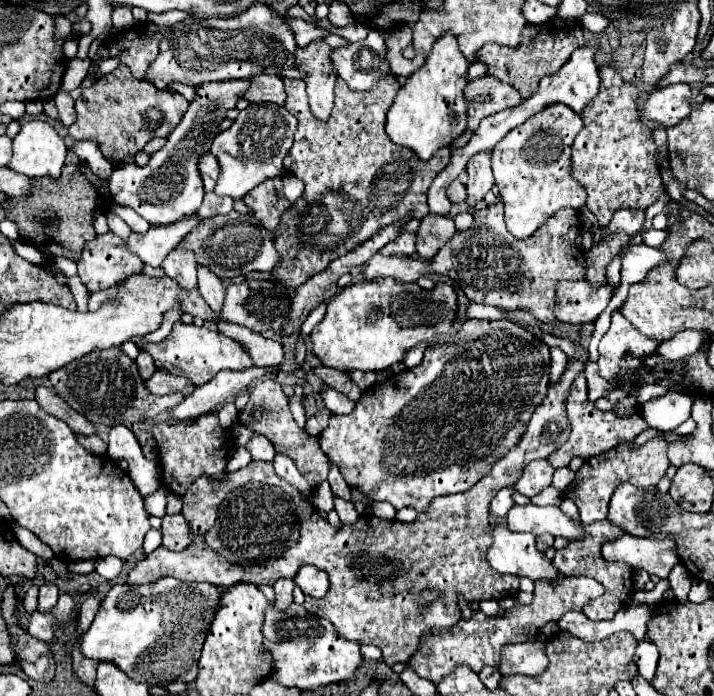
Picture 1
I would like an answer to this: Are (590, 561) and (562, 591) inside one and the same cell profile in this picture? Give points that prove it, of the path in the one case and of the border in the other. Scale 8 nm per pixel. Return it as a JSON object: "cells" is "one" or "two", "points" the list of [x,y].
{"cells":"two","points":[[560,577],[591,577],[604,586],[605,593],[595,601],[587,602],[583,606],[582,611]]}

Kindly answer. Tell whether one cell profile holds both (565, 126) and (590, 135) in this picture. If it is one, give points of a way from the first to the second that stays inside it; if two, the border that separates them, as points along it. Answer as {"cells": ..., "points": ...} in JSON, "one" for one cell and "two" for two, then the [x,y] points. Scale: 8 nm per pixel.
{"cells":"two","points":[[582,115],[583,129],[577,134],[572,145],[570,175],[576,183],[579,183],[585,189],[587,193],[586,205]]}

